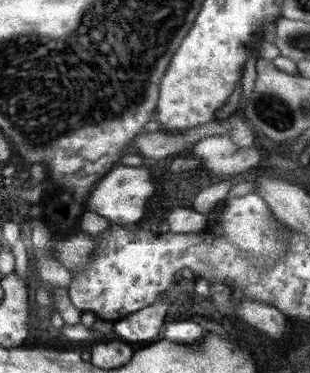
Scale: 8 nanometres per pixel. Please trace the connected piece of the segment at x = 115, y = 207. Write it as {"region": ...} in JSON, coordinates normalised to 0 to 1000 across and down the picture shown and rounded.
{"region":[[[381,437],[310,493],[306,507],[284,520],[284,536],[271,547],[274,566],[310,571],[342,584],[355,598],[419,609],[465,579],[465,555],[477,534],[497,523],[503,501],[484,480],[477,453],[413,448]]]}

